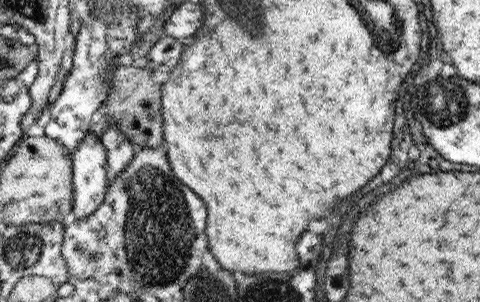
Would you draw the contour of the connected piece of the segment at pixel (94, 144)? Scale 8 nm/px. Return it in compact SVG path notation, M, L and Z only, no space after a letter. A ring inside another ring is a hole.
M90 132L79 142L79 148L75 148L71 157L74 207L68 220L76 221L93 214L104 201L108 190L108 164L100 138Z

